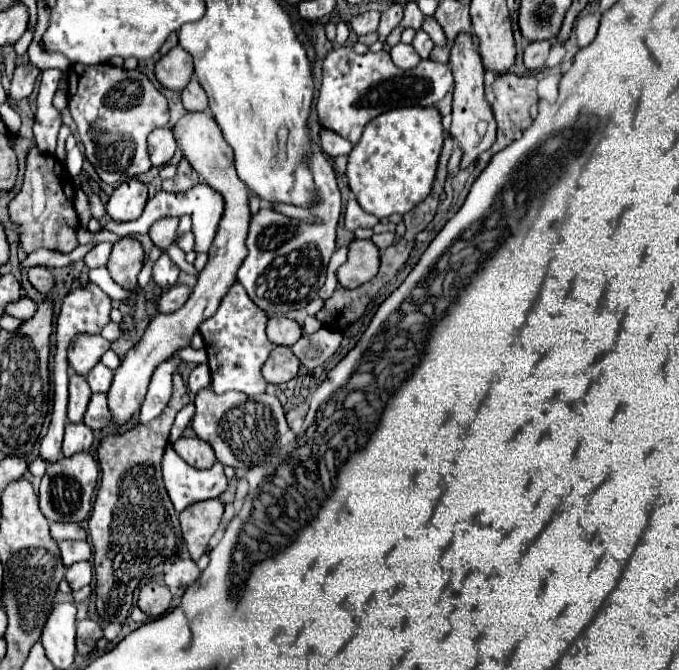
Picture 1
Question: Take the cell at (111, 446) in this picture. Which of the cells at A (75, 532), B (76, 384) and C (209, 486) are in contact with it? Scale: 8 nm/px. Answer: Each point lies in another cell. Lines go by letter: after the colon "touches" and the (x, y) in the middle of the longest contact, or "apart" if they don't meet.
A: touches (87, 531)
B: apart
C: touches (164, 481)

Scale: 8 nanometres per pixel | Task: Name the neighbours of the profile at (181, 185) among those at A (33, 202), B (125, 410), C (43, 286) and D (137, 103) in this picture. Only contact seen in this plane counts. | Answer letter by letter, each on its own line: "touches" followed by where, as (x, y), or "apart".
A: apart
B: touches (189, 165)
C: apart
D: apart

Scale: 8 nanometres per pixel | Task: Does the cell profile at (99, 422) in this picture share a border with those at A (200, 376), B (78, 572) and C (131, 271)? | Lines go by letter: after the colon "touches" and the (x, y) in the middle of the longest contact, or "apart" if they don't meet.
A: apart
B: apart
C: apart

